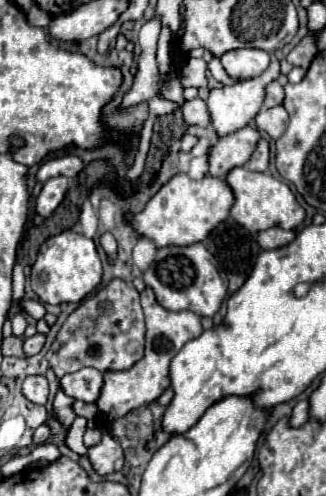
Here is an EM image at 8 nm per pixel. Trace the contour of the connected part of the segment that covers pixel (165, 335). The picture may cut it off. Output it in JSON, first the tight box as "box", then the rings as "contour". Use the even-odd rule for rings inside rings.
{"box":[95,287,203,423],"contour":[[[147,287],[141,293],[141,305],[143,305],[143,313],[145,313],[145,323],[147,323],[147,335],[145,335],[145,355],[141,361],[137,361],[131,369],[127,371],[107,371],[103,373],[103,389],[99,399],[95,401],[95,405],[99,407],[99,415],[105,423],[113,423],[121,417],[125,417],[131,409],[137,409],[141,405],[149,405],[153,403],[169,385],[169,363],[171,359],[179,353],[179,349],[199,337],[203,333],[201,327],[201,317],[195,315],[193,311],[167,311],[163,309],[153,291]]]}

